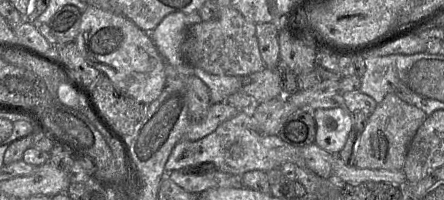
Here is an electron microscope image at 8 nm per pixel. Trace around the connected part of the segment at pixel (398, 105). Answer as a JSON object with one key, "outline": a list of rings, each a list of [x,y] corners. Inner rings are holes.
{"outline":[[[387,94],[369,115],[360,135],[355,165],[361,169],[402,170],[409,145],[428,115],[394,94]]]}

